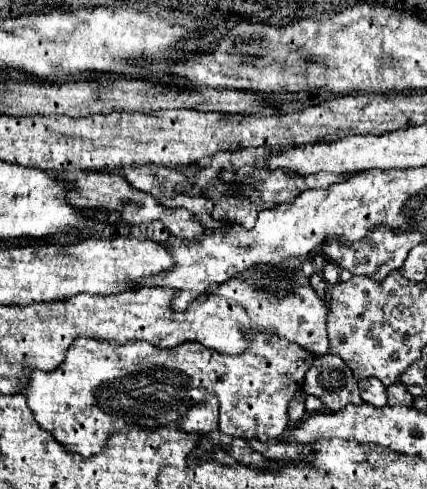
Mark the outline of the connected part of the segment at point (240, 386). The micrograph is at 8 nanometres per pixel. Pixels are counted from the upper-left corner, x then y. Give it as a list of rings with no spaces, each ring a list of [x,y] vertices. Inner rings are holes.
[[[253,330],[251,346],[239,354],[221,354],[213,348],[205,348],[201,344],[183,342],[175,348],[159,348],[149,344],[147,340],[131,340],[129,344],[117,346],[109,340],[85,338],[79,336],[67,350],[67,356],[59,368],[53,372],[33,372],[29,388],[25,396],[29,398],[29,408],[37,420],[37,424],[49,432],[59,444],[67,446],[69,452],[77,452],[81,456],[93,456],[101,452],[109,432],[121,432],[121,428],[157,428],[167,422],[177,422],[183,412],[187,412],[189,404],[205,398],[207,394],[217,396],[221,422],[219,430],[229,436],[257,438],[259,442],[277,440],[287,428],[287,404],[295,396],[297,390],[303,388],[305,372],[309,364],[313,364],[313,354],[305,352],[301,346],[289,342],[279,336],[269,336]],[[149,372],[173,372],[177,376],[177,396],[173,396],[173,404],[169,404],[169,412],[153,412],[153,420],[149,420],[149,400],[145,400],[145,392],[141,392],[141,380],[149,376]]]

